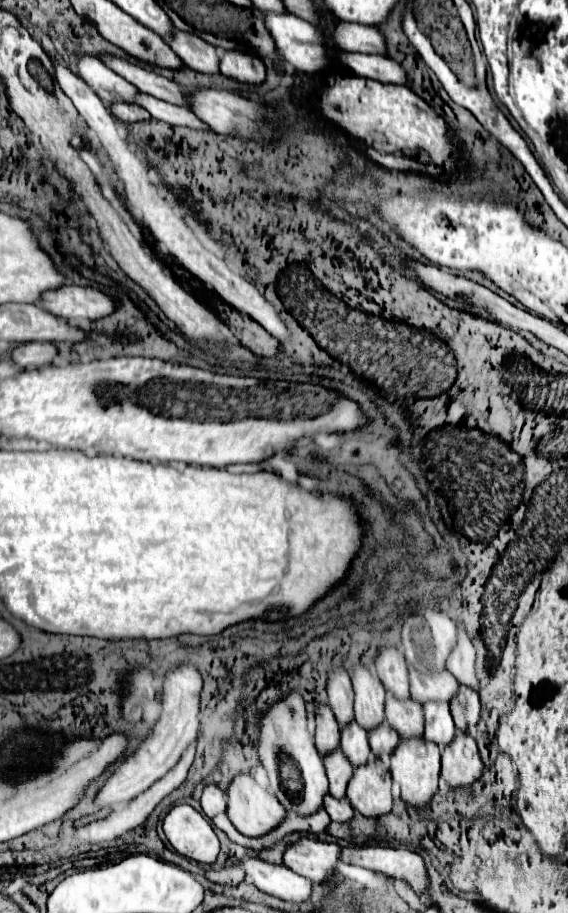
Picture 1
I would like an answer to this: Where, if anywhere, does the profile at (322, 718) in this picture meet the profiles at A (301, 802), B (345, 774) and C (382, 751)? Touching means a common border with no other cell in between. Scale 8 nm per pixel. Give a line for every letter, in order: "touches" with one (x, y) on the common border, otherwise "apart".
A: touches (318, 751)
B: touches (331, 753)
C: apart

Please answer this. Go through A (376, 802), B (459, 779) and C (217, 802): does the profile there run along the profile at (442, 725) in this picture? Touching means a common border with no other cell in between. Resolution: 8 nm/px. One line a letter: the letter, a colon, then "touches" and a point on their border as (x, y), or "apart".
A: apart
B: touches (451, 742)
C: apart

